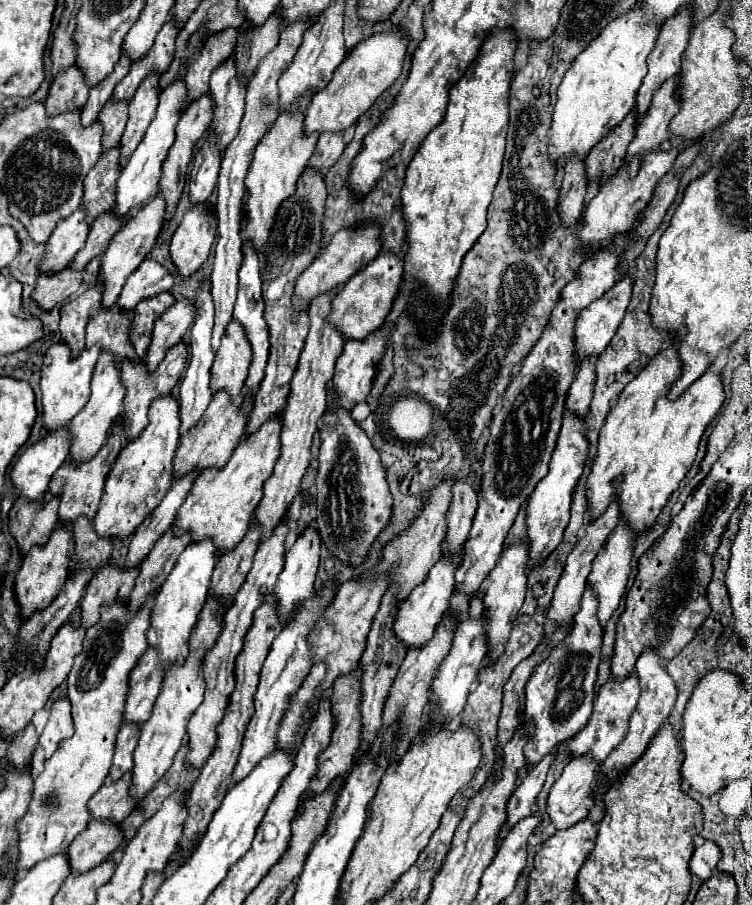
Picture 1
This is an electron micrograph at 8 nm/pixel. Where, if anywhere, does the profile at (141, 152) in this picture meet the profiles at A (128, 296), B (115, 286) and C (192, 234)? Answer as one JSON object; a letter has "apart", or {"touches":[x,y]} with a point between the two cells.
{"A":"apart","B":{"touches":[146,202]},"C":"apart"}

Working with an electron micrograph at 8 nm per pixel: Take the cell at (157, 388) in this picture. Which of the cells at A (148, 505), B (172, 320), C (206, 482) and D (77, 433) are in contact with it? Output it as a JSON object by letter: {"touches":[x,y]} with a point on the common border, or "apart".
{"A":{"touches":[148,417]},"B":{"touches":[161,360]},"C":"apart","D":{"touches":[122,395]}}

